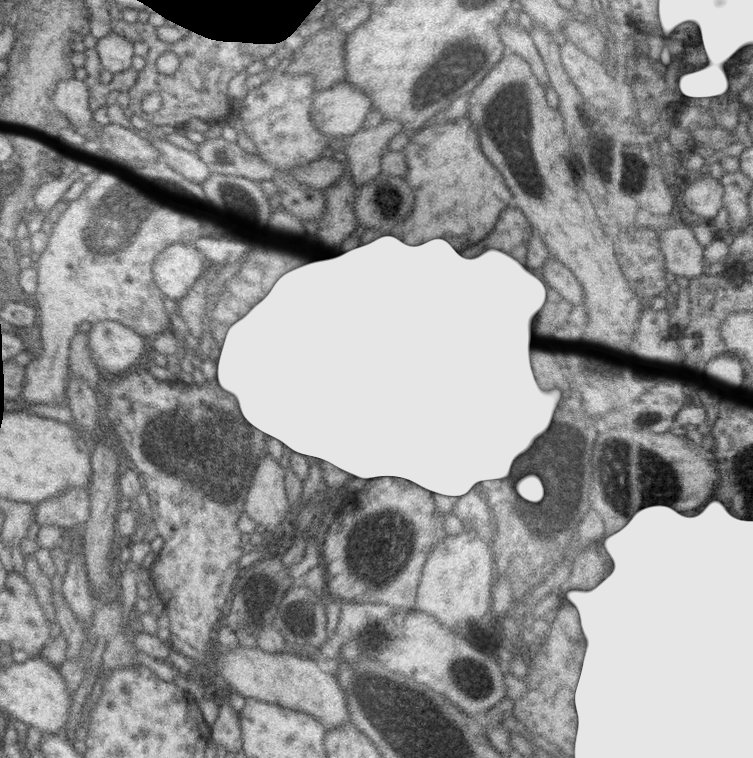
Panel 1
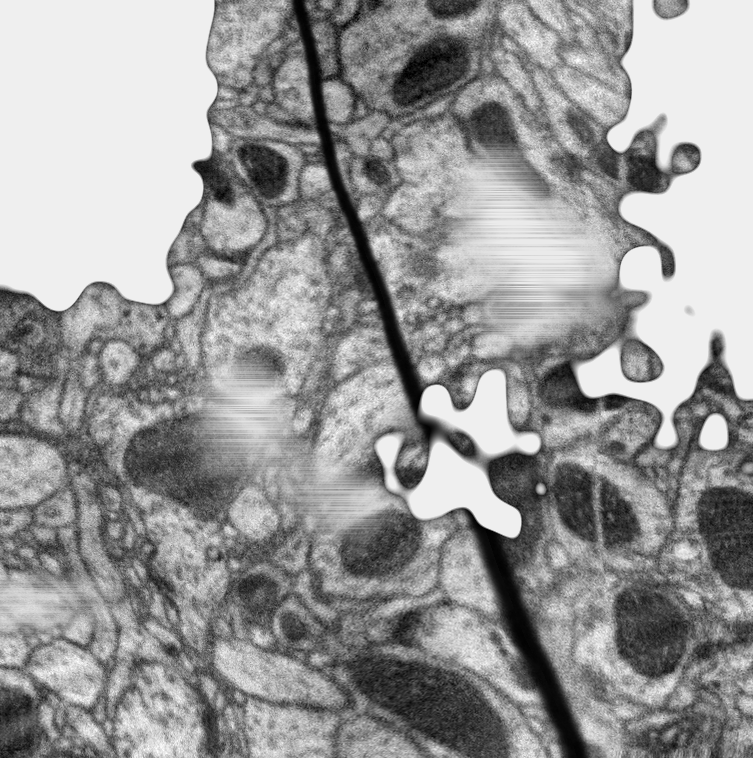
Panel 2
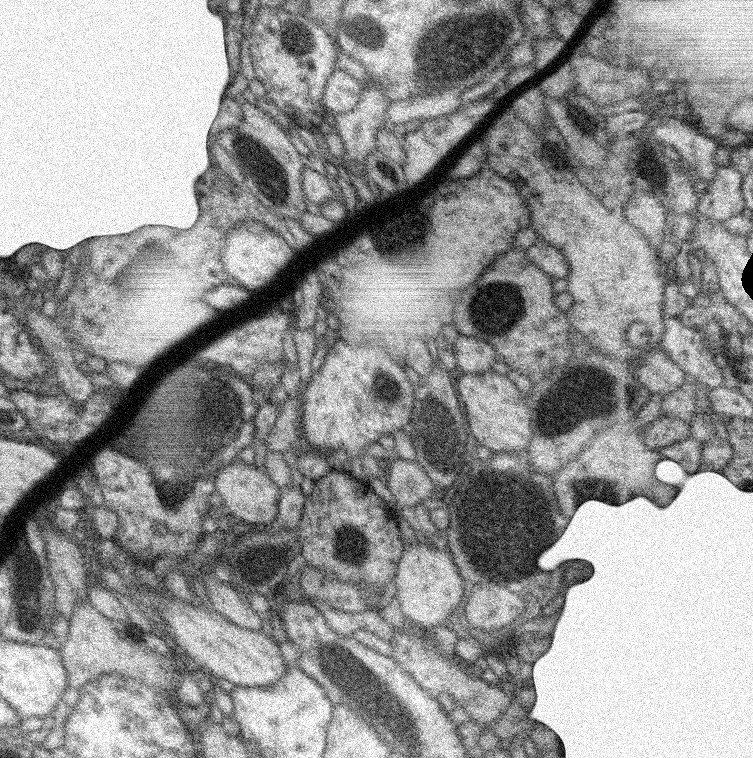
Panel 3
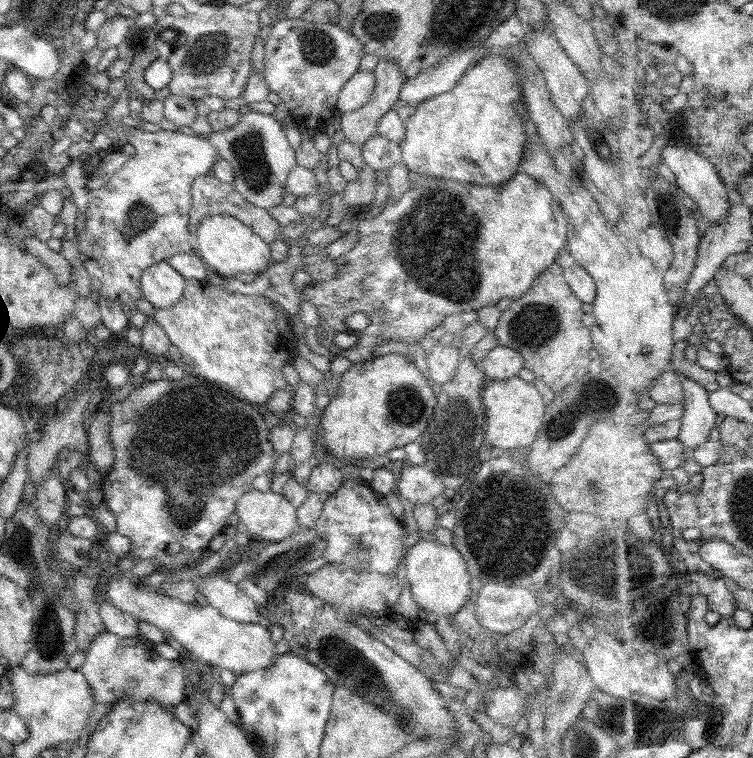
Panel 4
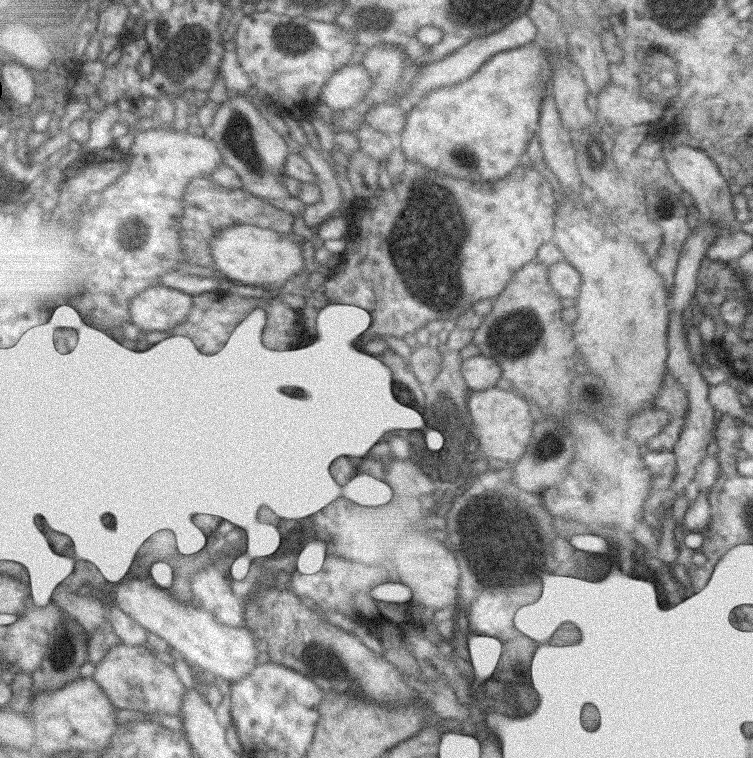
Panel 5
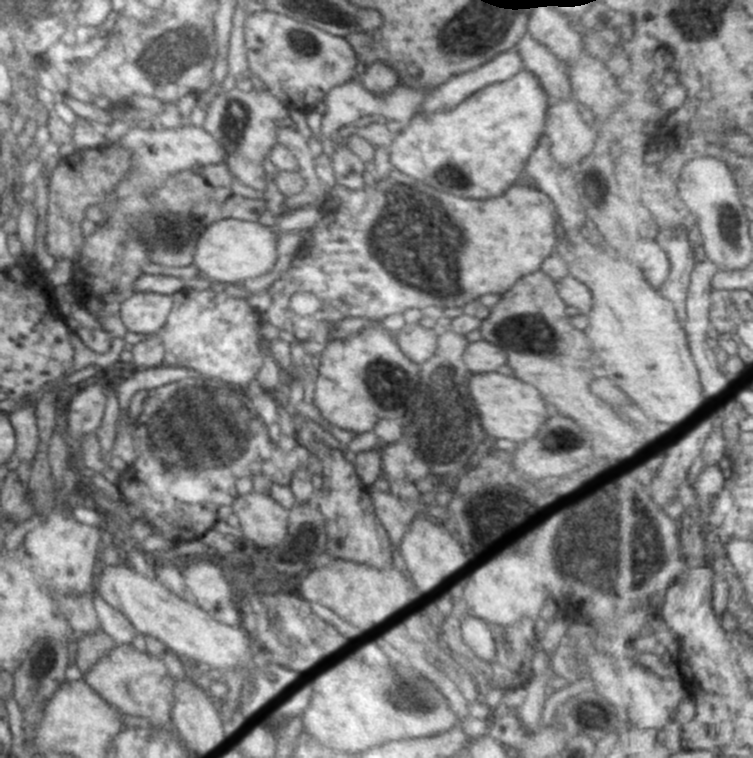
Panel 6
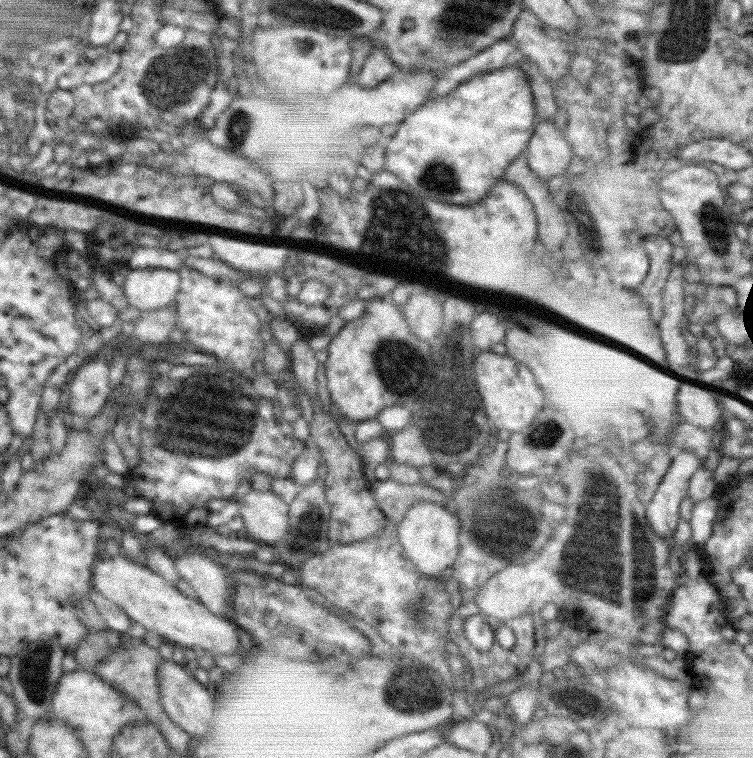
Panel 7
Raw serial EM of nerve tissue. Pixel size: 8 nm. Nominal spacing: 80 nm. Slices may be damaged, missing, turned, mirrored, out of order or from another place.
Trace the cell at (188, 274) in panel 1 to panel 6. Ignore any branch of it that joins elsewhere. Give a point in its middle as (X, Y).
(146, 314)

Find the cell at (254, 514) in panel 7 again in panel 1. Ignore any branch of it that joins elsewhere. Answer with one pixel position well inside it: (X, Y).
(265, 499)

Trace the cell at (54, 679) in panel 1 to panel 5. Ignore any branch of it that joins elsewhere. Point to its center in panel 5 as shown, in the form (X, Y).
(80, 717)

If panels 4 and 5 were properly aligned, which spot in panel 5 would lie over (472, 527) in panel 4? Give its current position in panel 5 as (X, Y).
(471, 534)

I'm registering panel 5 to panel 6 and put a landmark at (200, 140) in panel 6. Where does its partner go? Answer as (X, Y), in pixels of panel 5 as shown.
(208, 146)

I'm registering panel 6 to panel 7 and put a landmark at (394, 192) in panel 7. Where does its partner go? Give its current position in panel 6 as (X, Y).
(403, 181)

